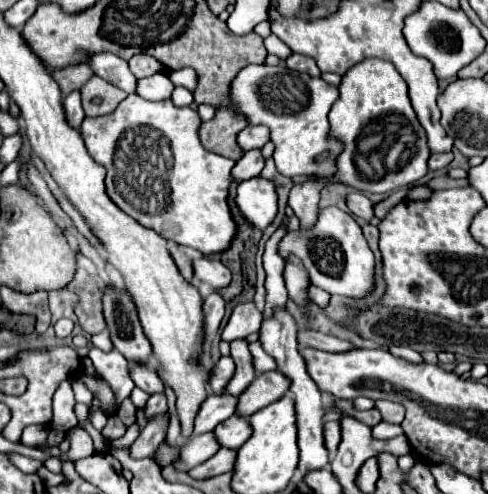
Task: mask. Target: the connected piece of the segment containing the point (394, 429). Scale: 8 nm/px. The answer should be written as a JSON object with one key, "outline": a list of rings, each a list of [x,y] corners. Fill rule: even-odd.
{"outline":[[[384,421],[372,428],[372,435],[376,439],[390,439],[403,433],[401,425],[389,424]]]}

